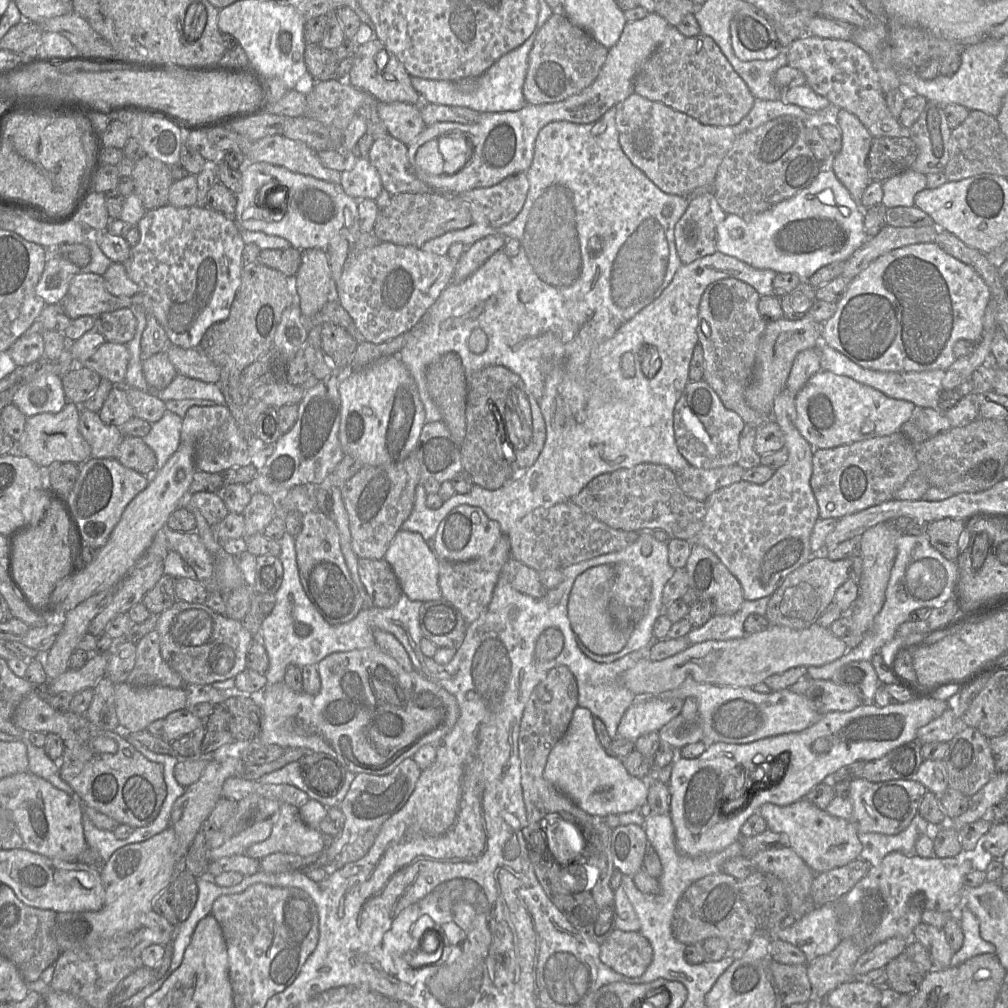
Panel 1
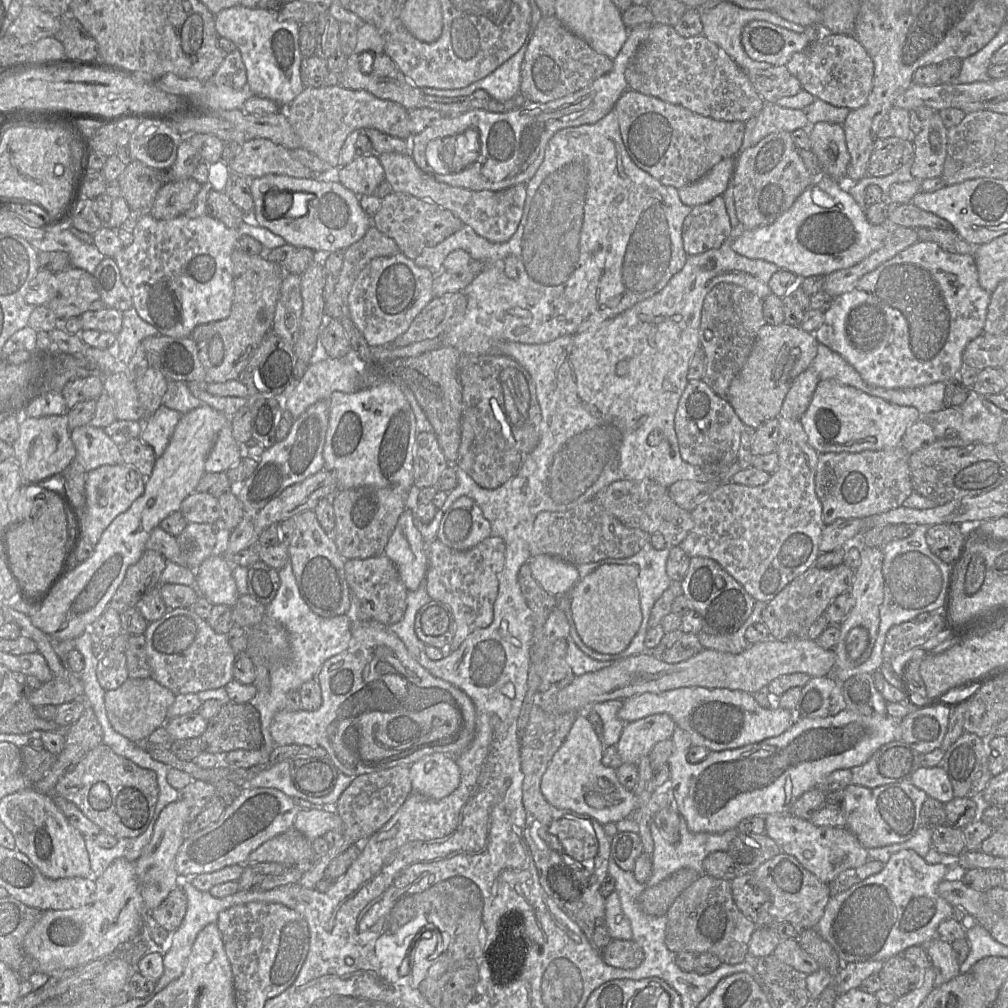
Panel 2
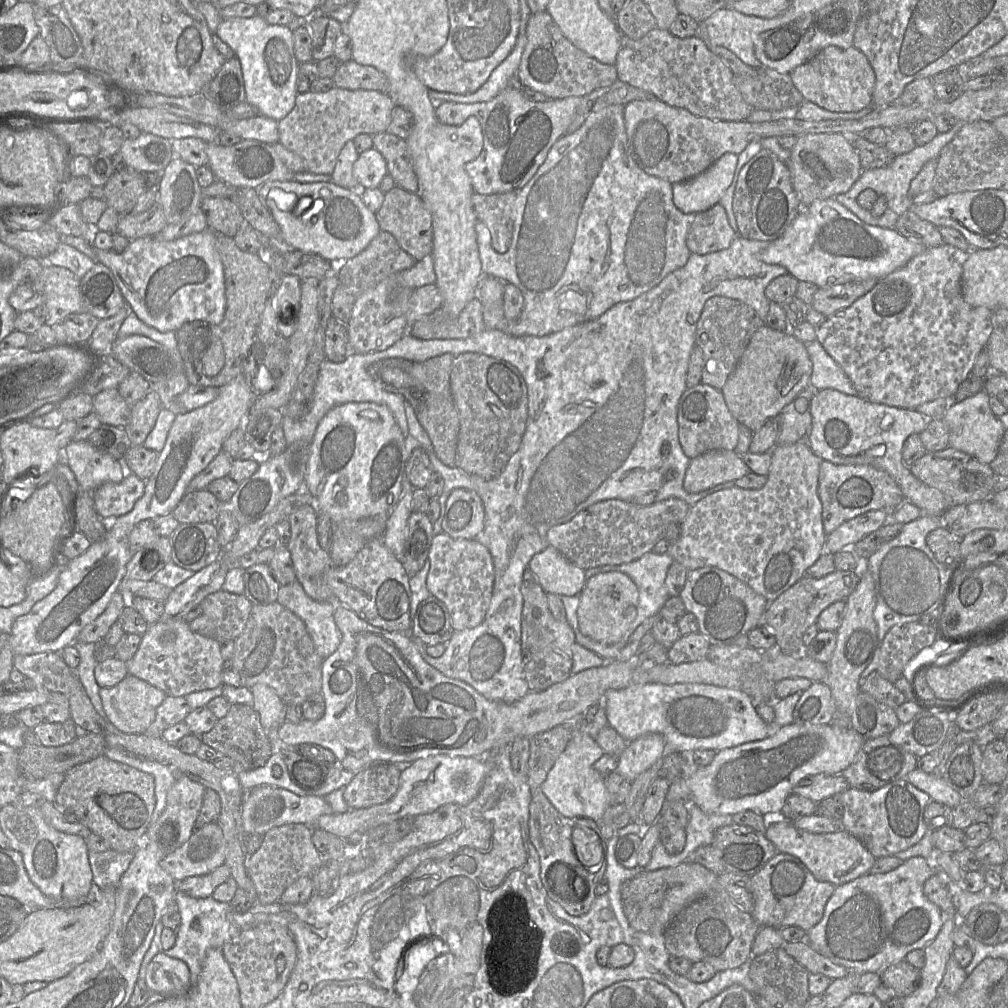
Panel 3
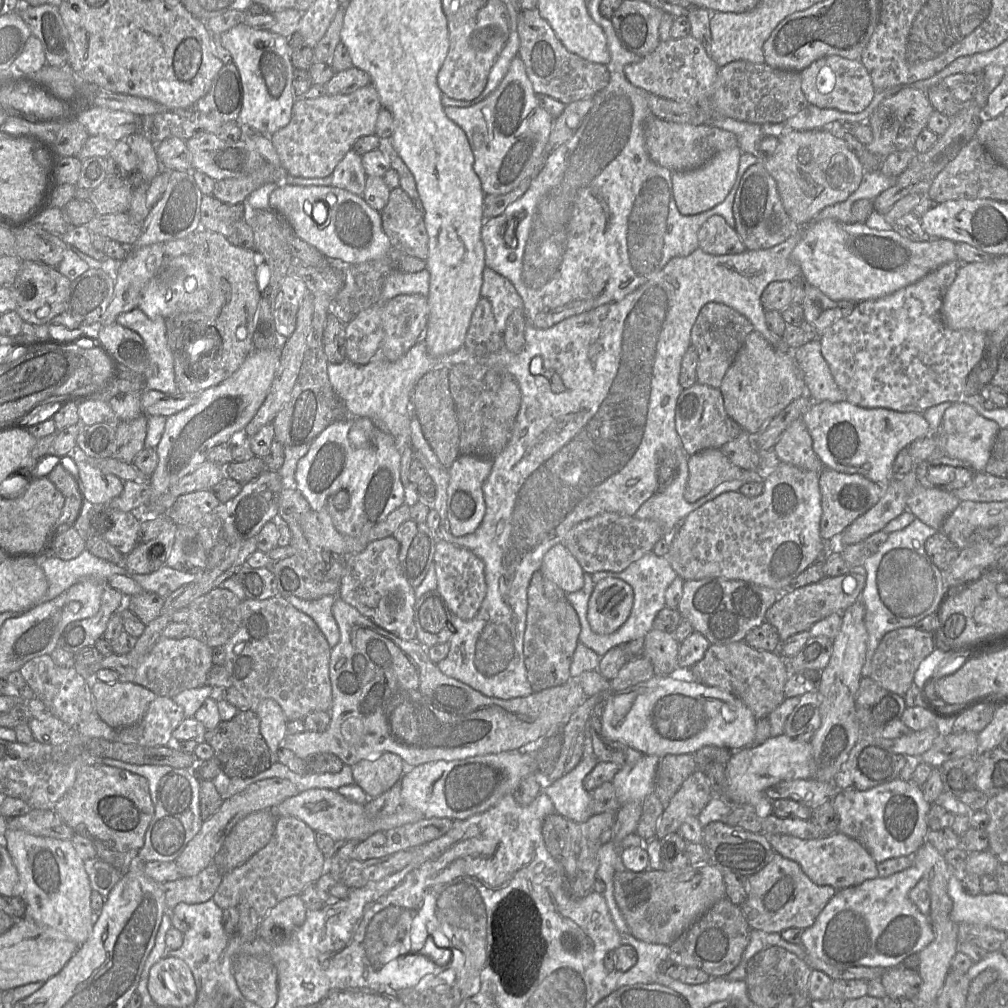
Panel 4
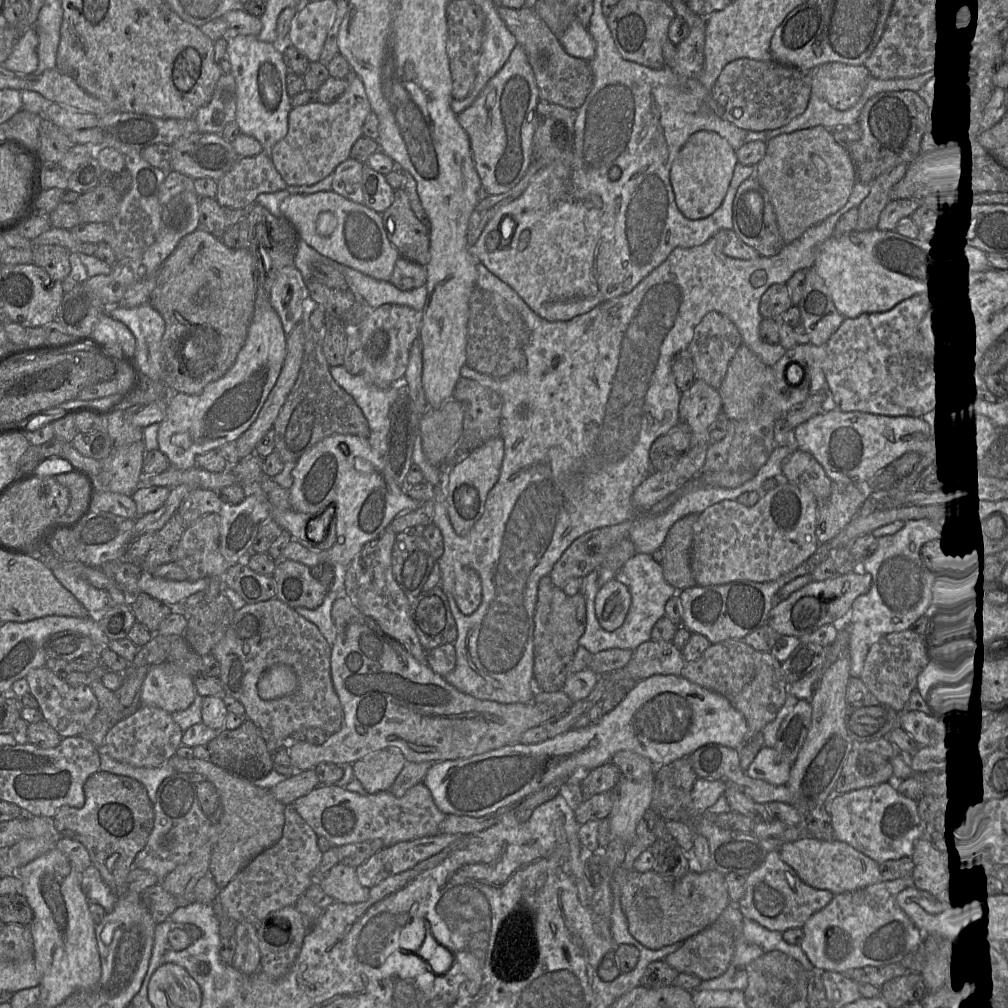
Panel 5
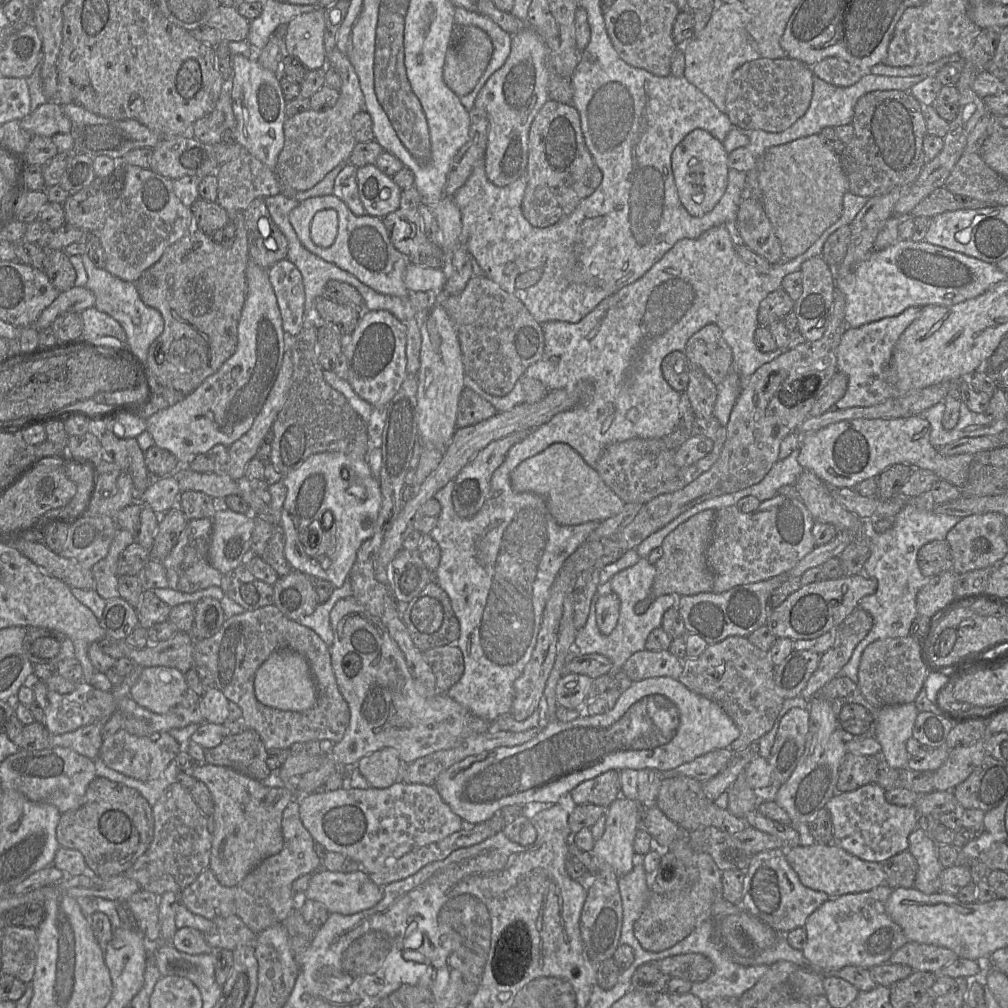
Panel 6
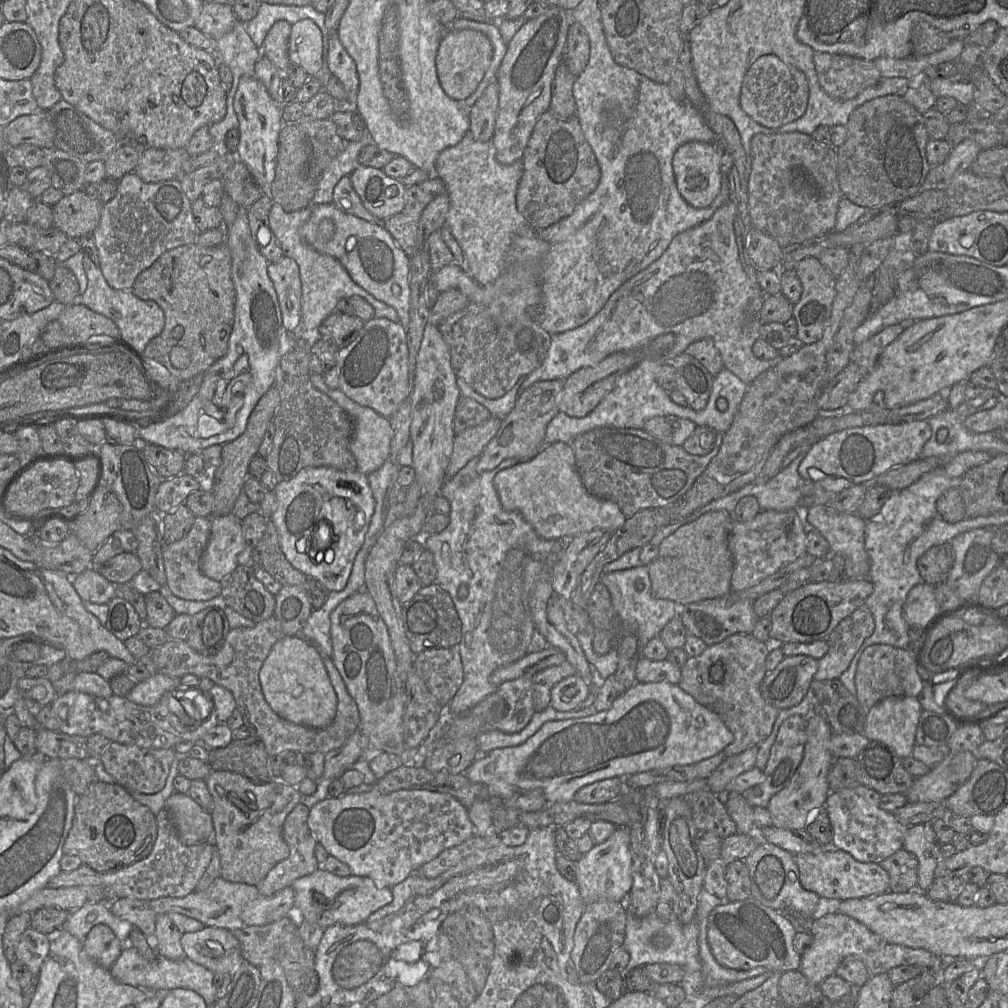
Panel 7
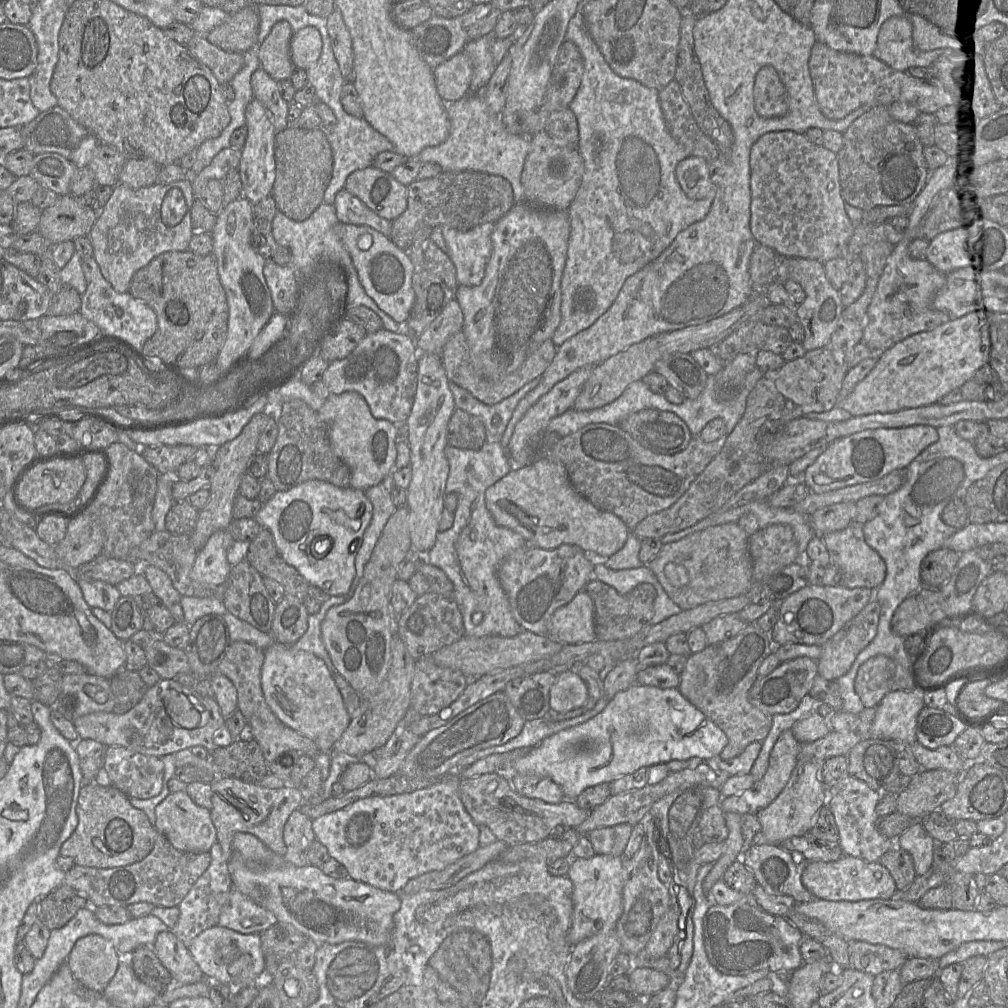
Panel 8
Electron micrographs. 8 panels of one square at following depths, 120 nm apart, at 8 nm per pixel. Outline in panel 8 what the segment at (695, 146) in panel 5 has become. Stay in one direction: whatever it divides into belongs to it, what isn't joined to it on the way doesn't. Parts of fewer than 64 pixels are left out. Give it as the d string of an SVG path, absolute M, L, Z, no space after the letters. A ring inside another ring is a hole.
M688 156L681 160L676 166L675 175L683 192L692 200L703 199L714 187L708 162L700 157Z

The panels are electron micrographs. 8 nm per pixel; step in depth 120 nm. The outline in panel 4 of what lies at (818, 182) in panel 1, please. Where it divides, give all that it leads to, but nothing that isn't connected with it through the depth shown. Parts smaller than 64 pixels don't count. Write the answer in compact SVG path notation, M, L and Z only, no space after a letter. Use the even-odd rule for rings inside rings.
M824 219L813 224L806 225L805 227L807 228L804 231L802 238L792 251L792 259L800 266L801 275L805 278L810 286L818 288L826 296L835 301L847 300L857 304L862 301L875 300L917 282L928 273L936 270L937 268L948 262L958 260L957 254L955 252L955 243L949 239L938 238L931 239L929 241L915 242L901 236L893 229L880 230L878 228L868 227L864 223L842 223L834 219Z

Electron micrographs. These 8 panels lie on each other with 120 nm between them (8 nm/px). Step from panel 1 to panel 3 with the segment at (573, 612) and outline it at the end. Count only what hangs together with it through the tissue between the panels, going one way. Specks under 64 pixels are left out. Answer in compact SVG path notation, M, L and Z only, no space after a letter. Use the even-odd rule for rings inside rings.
M618 571L599 573L590 578L579 595L577 616L580 631L605 645L618 642L637 616L639 591L633 580Z

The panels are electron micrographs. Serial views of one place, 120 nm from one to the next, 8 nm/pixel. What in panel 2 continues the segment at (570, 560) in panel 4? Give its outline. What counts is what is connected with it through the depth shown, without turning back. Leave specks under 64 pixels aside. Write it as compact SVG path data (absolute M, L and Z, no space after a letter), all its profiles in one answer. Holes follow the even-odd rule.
M538 555L531 557L528 563L535 580L556 597L569 594L579 581L577 566L560 558Z

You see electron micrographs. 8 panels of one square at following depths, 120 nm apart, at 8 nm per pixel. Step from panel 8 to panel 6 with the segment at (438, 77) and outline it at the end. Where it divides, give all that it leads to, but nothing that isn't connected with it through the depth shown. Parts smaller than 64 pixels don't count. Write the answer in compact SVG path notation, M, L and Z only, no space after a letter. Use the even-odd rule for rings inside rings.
M475 26L454 29L454 40L445 56L443 79L457 96L462 97L474 89L484 73L493 53L493 45L487 33Z

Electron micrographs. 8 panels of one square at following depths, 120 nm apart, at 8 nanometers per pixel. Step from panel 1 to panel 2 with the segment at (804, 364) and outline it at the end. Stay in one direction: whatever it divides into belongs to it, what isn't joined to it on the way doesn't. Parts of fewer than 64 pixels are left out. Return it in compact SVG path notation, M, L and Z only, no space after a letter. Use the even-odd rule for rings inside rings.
M809 367L792 382L786 394L779 415L783 418L800 420L807 410L820 378Z

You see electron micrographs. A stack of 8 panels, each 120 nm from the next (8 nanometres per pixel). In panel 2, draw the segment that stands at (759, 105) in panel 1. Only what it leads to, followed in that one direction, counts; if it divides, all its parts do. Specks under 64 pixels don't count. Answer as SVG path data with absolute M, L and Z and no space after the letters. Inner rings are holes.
M764 103L758 114L745 122L739 153L773 132L793 132L799 128L809 129L809 126L810 123L801 109L784 108L777 103Z

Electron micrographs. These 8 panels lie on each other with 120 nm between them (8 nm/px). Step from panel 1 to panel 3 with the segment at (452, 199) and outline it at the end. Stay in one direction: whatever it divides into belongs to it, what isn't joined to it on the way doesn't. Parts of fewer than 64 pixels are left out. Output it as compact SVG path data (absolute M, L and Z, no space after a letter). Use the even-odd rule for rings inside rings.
M395 185L384 194L383 203L375 212L375 215L380 229L390 233L400 247L416 261L432 254L432 215L419 194L409 192Z

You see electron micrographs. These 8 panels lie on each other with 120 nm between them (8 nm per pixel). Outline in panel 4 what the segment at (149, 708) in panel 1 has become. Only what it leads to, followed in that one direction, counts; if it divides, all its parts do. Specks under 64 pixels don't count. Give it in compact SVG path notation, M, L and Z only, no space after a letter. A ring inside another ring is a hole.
M98 680L92 685L91 693L96 714L114 729L138 723L158 697L143 686L120 681L106 684Z

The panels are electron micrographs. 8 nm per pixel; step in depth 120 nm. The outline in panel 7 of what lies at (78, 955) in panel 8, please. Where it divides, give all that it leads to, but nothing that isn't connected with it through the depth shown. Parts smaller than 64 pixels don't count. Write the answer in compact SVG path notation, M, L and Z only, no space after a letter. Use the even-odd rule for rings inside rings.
M98 924L82 940L82 948L90 960L110 970L123 950L123 945L107 925Z

